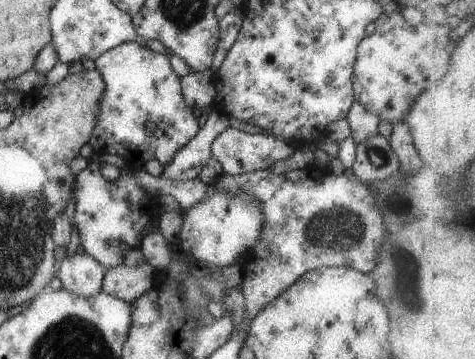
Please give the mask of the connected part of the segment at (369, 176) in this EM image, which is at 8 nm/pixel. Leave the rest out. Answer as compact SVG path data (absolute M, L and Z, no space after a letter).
M376 134L355 145L355 158L350 170L361 182L384 180L399 168L398 153L391 149L388 139Z

